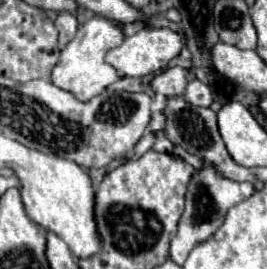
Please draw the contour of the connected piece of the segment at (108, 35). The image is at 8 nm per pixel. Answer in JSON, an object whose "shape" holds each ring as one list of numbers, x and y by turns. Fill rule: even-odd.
{"shape":[[94,16,94,18,86,20,82,26,78,26,74,40,68,42,66,48,60,52,60,60,52,68,52,76,50,76,52,84,76,94,76,98,80,98,80,102,88,102,96,94,104,92,112,82,118,80,116,70,110,64,106,64,106,60,104,60,106,52,110,48,120,46,122,40,124,40,122,28,116,22,102,18,102,16]]}

